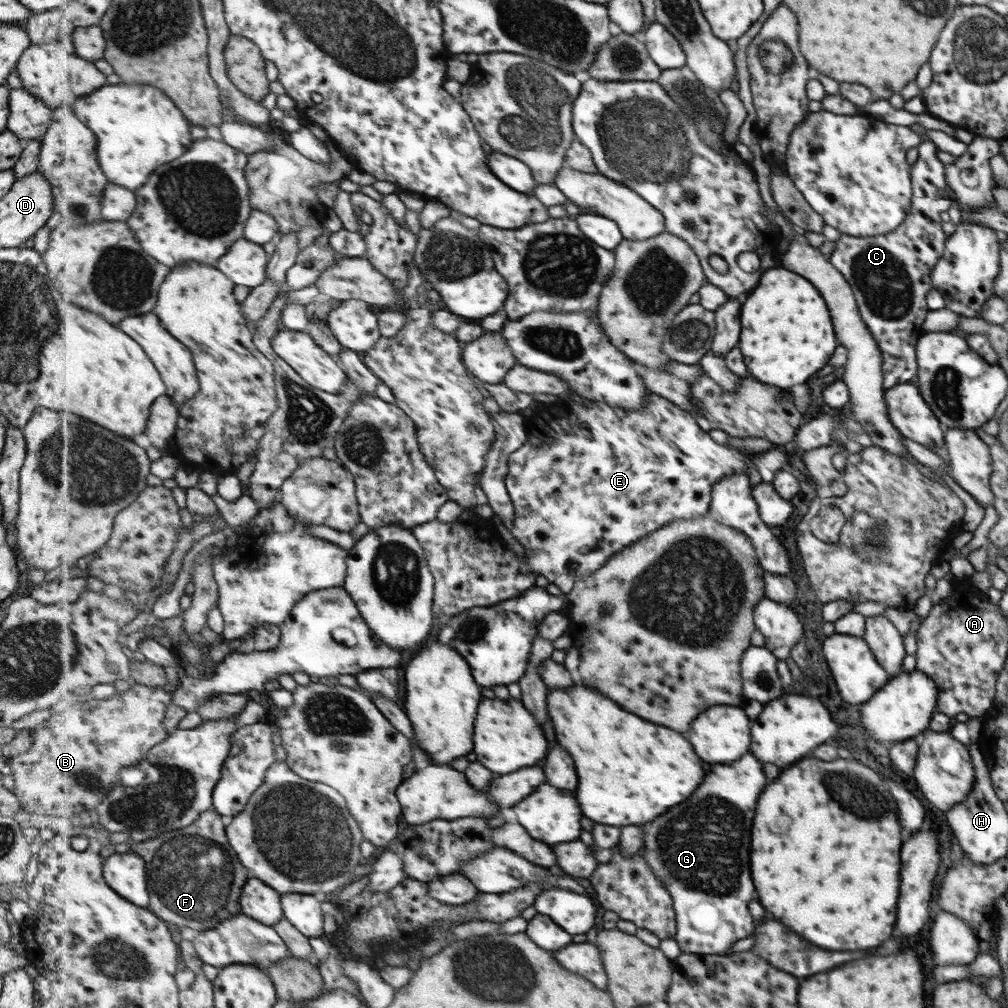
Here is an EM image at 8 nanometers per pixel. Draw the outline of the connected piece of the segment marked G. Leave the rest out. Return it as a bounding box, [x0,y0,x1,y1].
[643,754,765,955]

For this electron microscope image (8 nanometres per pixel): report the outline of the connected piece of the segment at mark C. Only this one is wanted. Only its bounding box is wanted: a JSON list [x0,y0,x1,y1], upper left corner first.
[828,141,957,387]

